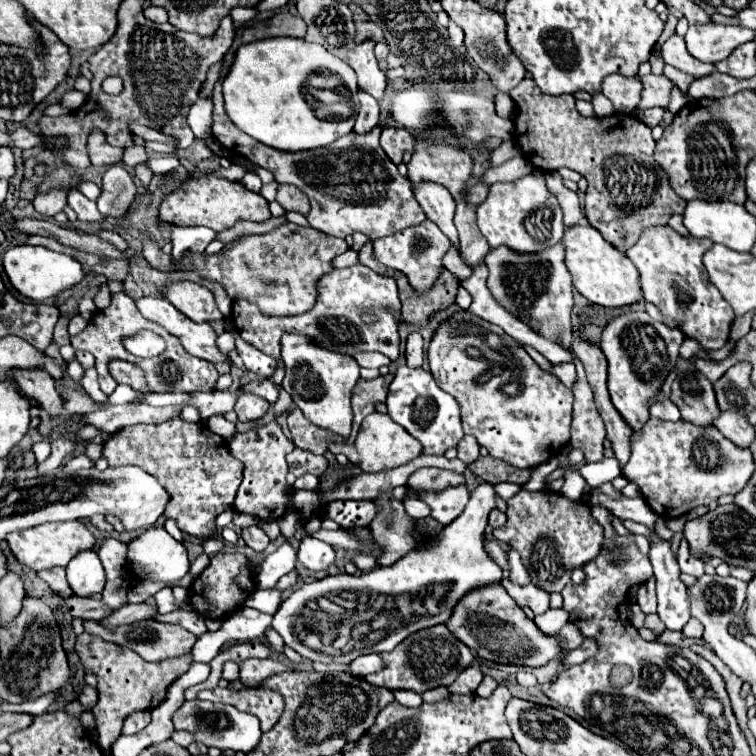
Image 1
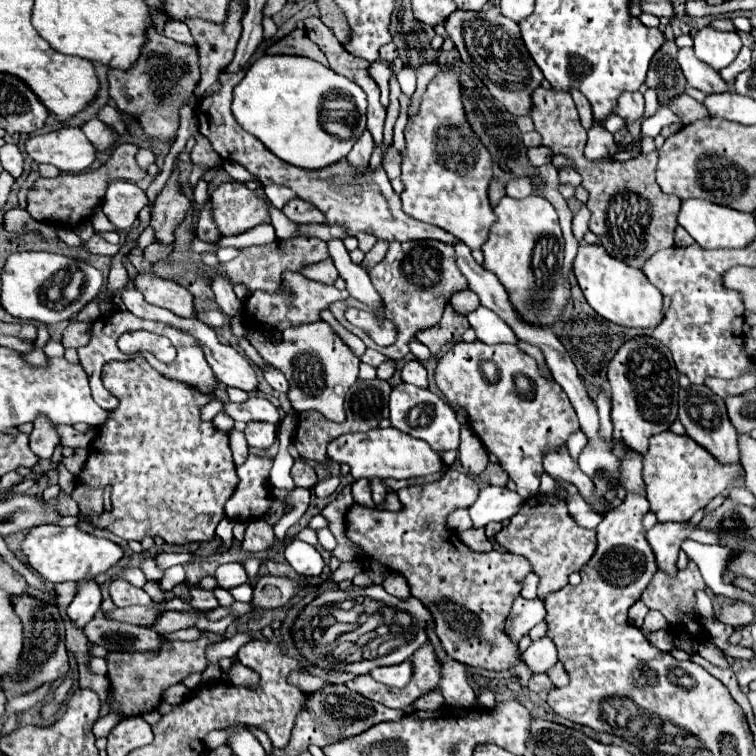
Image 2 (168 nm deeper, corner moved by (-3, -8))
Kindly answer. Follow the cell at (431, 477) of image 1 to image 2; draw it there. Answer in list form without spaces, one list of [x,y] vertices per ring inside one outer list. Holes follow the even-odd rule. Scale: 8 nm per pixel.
[[[451,468],[435,482],[401,488],[397,492],[405,504],[401,512],[353,504],[347,512],[347,536],[363,548],[365,556],[377,558],[405,576],[411,594],[423,600],[435,616],[435,634],[451,658],[477,668],[511,670],[523,658],[519,646],[503,628],[507,612],[521,592],[521,580],[531,572],[531,564],[511,552],[473,552],[459,540],[457,532],[445,526],[447,514],[457,508],[469,508],[479,490],[481,486],[475,478]]]

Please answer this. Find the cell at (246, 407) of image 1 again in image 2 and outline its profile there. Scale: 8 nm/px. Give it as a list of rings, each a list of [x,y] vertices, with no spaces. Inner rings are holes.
[[[249,422],[245,426],[245,438],[249,446],[255,448],[269,448],[275,440],[277,426],[275,424],[267,424],[267,422]]]

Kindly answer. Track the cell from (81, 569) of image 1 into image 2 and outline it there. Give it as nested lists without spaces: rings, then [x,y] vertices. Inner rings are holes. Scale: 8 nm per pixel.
[[[79,580],[77,594],[67,608],[67,614],[75,622],[75,626],[83,628],[95,616],[99,606],[101,606],[99,584],[95,580]]]

